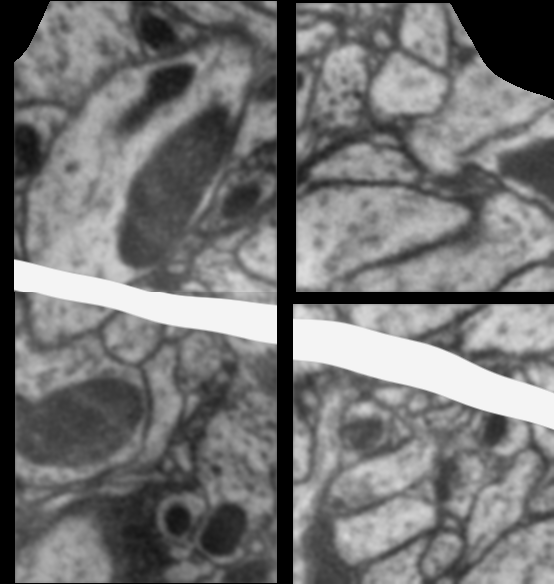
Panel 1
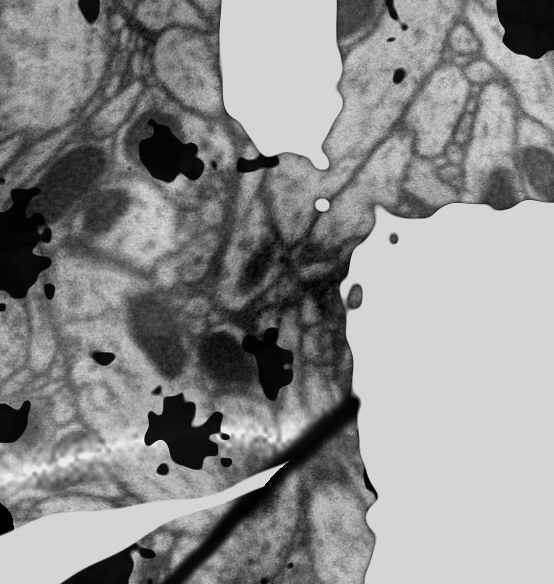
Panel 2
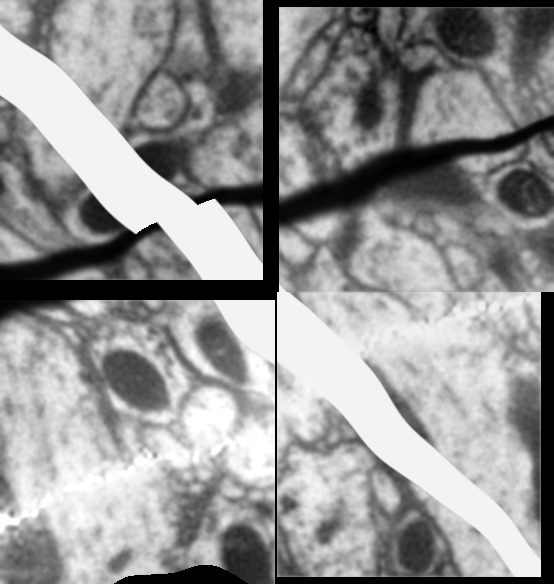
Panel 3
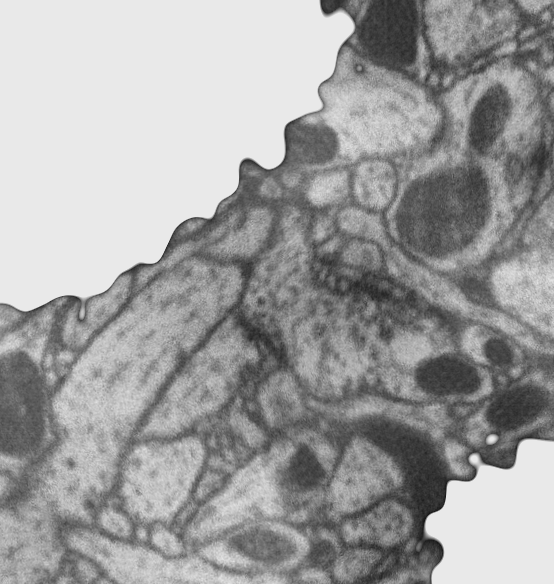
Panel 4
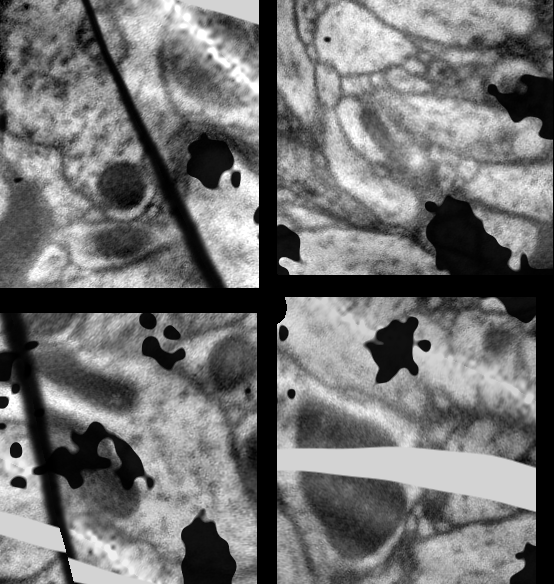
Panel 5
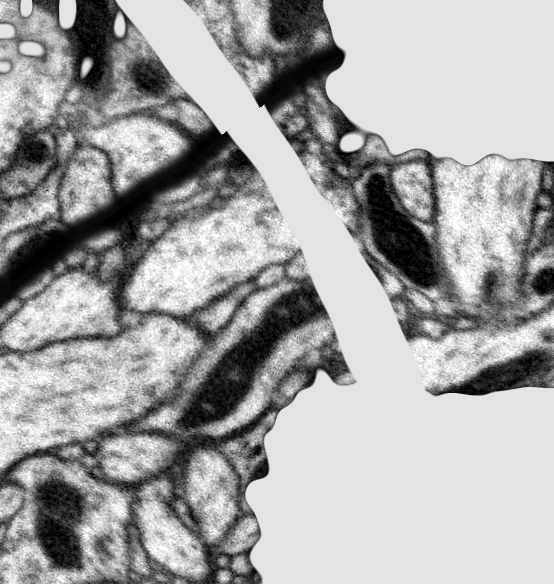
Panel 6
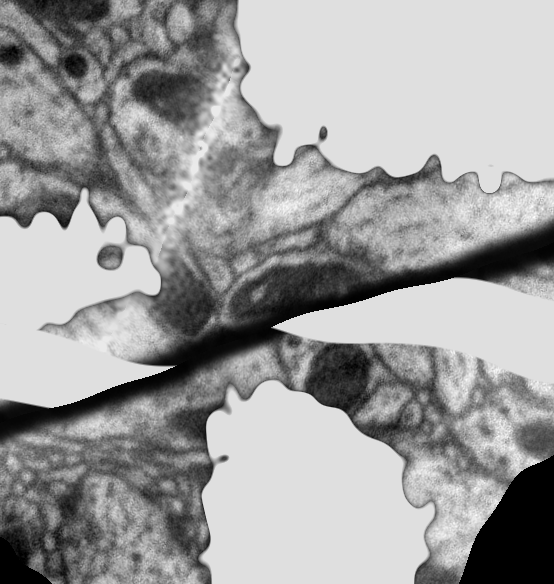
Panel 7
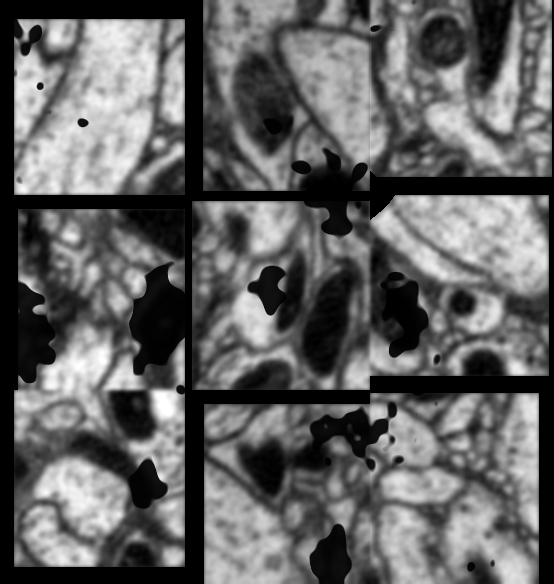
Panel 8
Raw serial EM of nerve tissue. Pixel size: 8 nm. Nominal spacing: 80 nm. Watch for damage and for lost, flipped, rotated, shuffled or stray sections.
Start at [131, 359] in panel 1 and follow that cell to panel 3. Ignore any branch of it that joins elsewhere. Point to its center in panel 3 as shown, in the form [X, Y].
[163, 103]

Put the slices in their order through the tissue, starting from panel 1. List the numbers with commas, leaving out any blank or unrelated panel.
1, 5, 4, 2, 8, 7, 6, 3

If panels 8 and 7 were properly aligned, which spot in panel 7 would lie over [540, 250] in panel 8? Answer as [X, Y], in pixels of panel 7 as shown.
[46, 146]

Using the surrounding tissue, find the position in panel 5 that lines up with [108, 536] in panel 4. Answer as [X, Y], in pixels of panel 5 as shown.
[298, 35]

